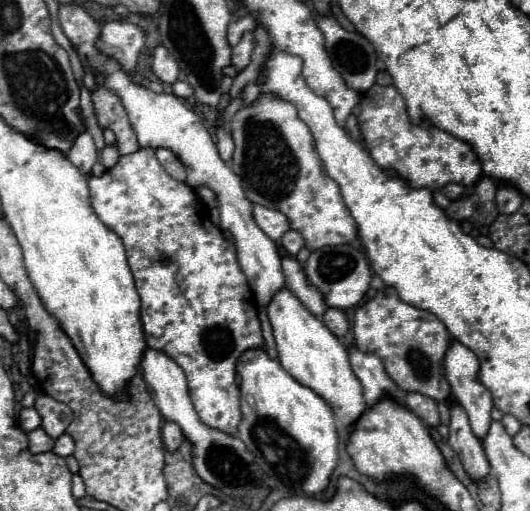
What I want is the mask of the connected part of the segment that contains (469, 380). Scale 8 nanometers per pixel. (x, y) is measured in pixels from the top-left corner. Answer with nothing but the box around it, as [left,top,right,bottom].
[445,341,491,439]

